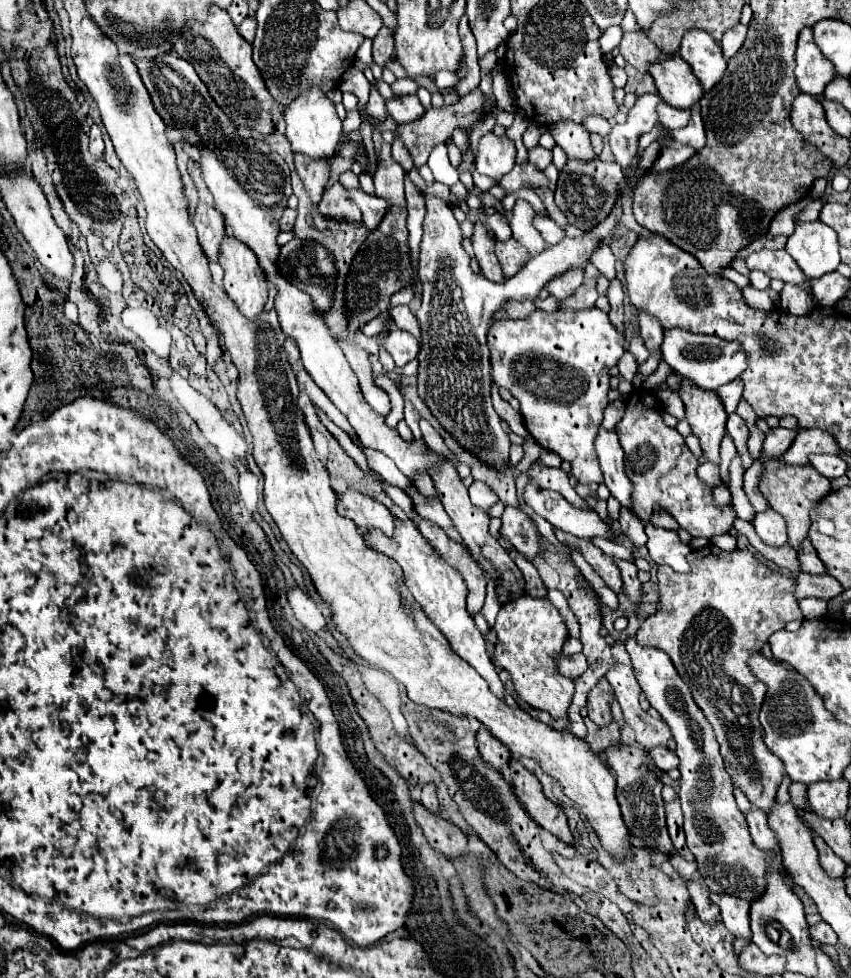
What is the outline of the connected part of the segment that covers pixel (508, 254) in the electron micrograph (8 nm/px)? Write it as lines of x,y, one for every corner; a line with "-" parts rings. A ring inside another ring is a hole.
509,240
509,242
497,242
497,246
495,246
495,254
497,254
497,260
499,260
501,268
503,268
505,278
515,276
515,274
521,270
523,262
527,260
527,252
525,252
525,248
523,248
521,244
517,244
515,240

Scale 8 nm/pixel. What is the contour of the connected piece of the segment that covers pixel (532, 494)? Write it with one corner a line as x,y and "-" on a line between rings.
529,480
525,486
525,502
543,516
555,528
569,532
577,538
611,538
611,526
601,522
595,510
573,508
559,492
541,488
535,480

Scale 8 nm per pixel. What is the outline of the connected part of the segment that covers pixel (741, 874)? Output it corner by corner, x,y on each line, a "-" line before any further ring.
635,636
625,638
625,648
631,656
635,678
641,690
645,692
649,704
661,714
677,742
677,756
681,762
679,800
685,816
683,828
687,846
697,862
699,878
703,878
709,892
731,894
745,900
759,898
765,888
763,878
767,872
767,858
753,846
747,822
735,804
733,782
723,766
711,724
703,716
703,710
695,704
691,690
681,680
665,652
659,652
659,648
645,648
635,640

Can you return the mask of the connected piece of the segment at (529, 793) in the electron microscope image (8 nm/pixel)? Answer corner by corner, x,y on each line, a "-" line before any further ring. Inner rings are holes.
511,760
509,764
513,782
515,782
515,796
521,802
521,806
527,810
527,814
547,832
551,832
559,842
573,846
573,836
571,830
567,826
567,816
563,812
561,806
557,806
555,802
551,802
549,798
545,798
543,790
541,790
541,782
529,772
525,770
517,760

